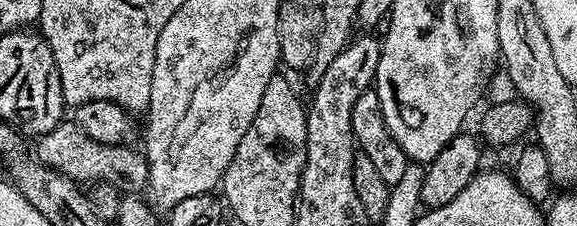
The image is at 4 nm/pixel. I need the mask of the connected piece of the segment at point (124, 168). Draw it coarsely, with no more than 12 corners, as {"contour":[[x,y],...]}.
{"contour":[[63,121],[45,143],[49,166],[74,182],[149,183],[149,163],[128,144],[91,140]]}

